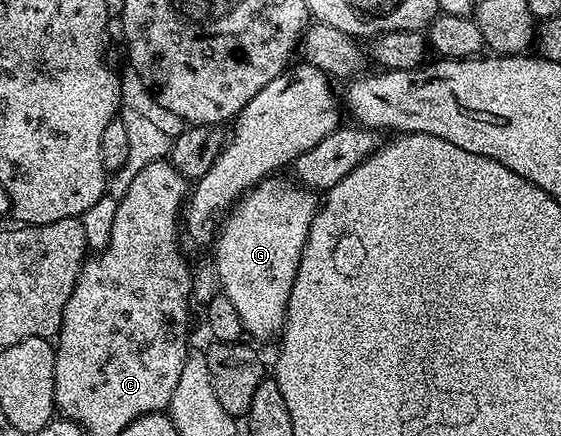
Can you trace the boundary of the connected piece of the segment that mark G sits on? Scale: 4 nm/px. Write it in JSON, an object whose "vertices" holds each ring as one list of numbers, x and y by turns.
{"vertices":[[272,174,250,187,224,215,213,241,222,295,233,302,244,333,259,340,276,339,287,324,293,278,317,211,316,193,291,180]]}

